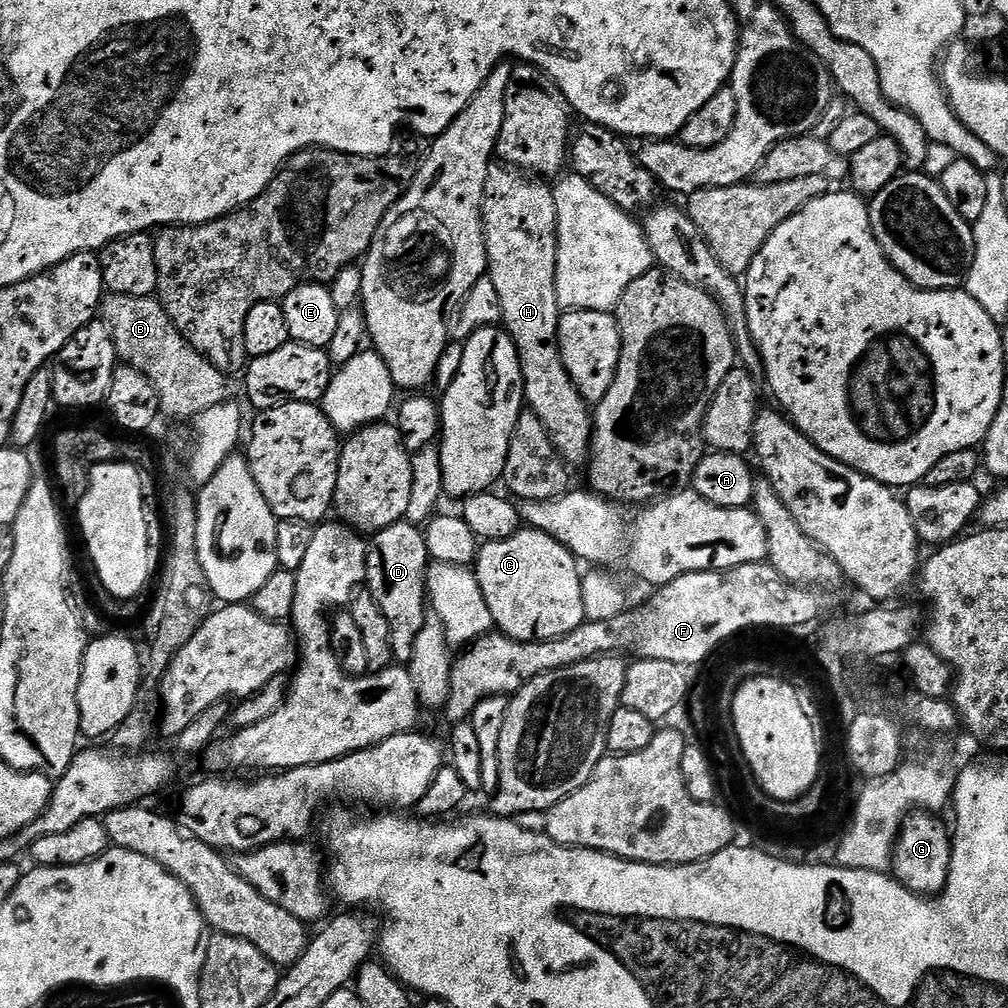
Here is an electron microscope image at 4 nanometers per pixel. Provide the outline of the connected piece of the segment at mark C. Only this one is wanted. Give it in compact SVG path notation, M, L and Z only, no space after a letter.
M521 527L514 538L487 541L474 561L482 598L490 606L492 623L512 640L562 638L585 622L582 606L582 571L572 551L550 534Z

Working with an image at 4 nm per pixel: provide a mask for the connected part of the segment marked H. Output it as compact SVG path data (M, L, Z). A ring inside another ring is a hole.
M493 166L488 169L484 191L484 237L488 255L486 278L494 282L494 290L498 290L502 327L518 350L527 407L534 414L538 414L538 422L546 426L546 434L550 434L550 442L554 442L565 464L584 466L587 465L592 447L593 413L588 401L582 398L582 394L574 386L560 357L558 326L562 309L556 289L558 210L555 191L544 184L547 183L543 179L533 178L511 166Z

